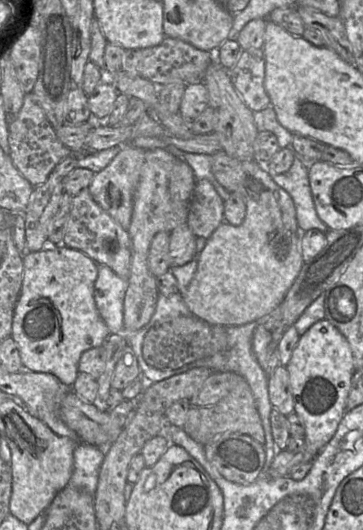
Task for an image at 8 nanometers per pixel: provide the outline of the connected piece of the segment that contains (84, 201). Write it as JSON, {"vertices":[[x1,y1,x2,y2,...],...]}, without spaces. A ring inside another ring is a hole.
{"vertices":[[88,188,71,198,70,210,63,225,62,244,83,252,97,264,109,266,123,279,129,276,131,252,128,232,95,202]]}

